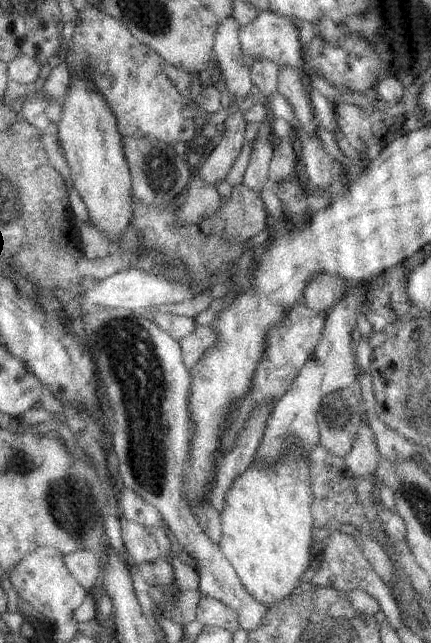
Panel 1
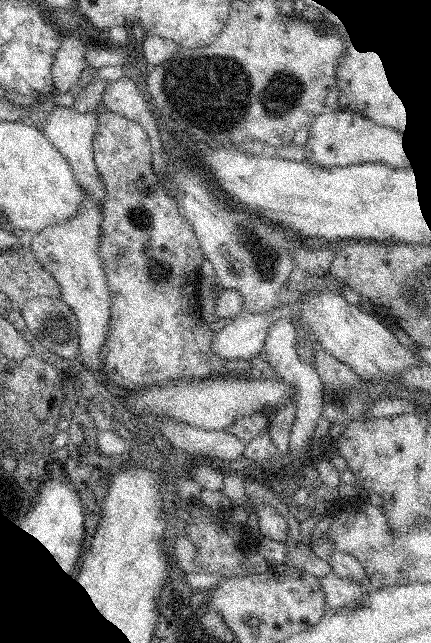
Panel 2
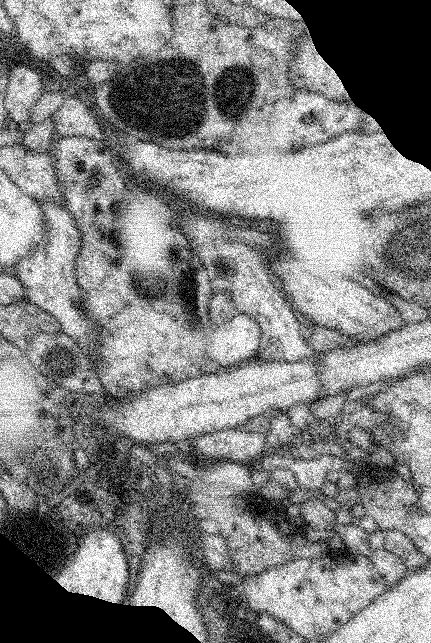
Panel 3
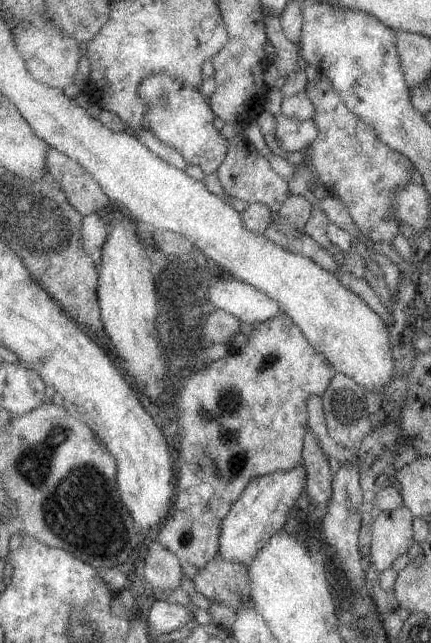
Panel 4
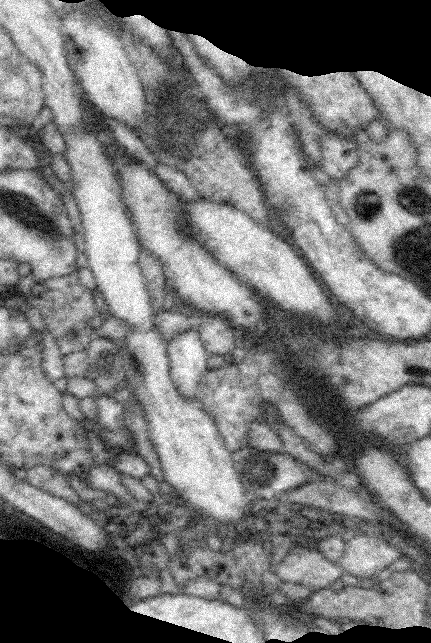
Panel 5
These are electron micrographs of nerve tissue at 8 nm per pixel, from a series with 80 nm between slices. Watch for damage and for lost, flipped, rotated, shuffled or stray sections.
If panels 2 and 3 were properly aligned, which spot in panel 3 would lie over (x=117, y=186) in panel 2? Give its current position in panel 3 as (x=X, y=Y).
(x=92, y=208)

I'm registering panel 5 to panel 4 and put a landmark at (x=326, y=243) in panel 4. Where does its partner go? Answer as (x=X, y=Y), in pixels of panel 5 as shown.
(x=106, y=403)

